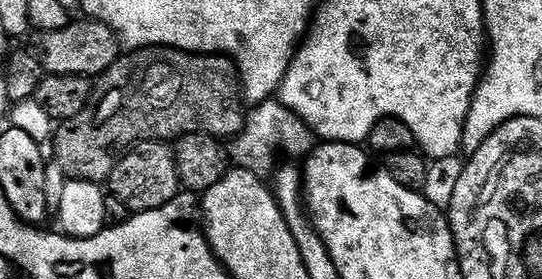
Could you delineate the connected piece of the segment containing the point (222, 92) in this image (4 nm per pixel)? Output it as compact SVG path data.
M153 46L145 50L137 50L120 57L118 62L114 62L105 73L94 83L91 102L73 120L62 123L53 135L53 147L55 146L54 161L62 168L64 175L68 179L80 182L106 183L110 179L113 168L124 154L135 149L136 146L145 142L165 142L174 143L187 134L208 134L220 140L234 139L235 135L243 133L243 128L247 124L248 111L243 110L245 99L243 96L243 79L241 70L236 63L226 56L217 54L189 54L185 50L171 50L168 46Z

